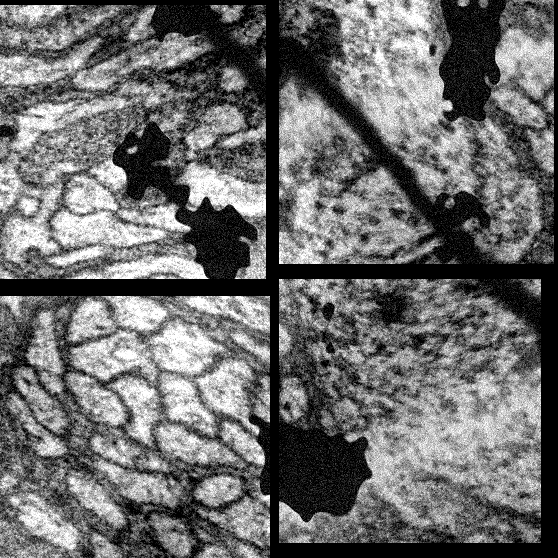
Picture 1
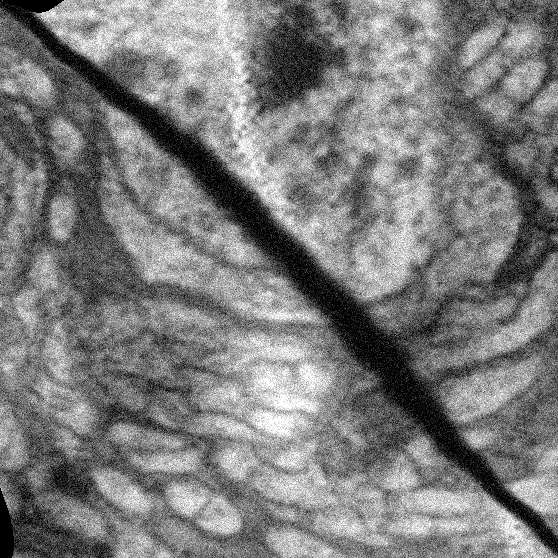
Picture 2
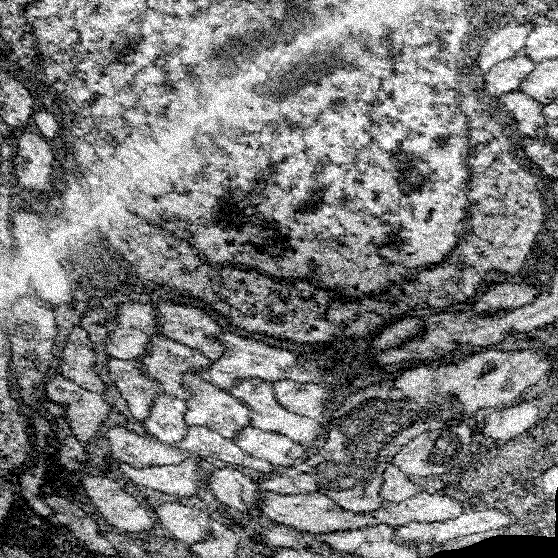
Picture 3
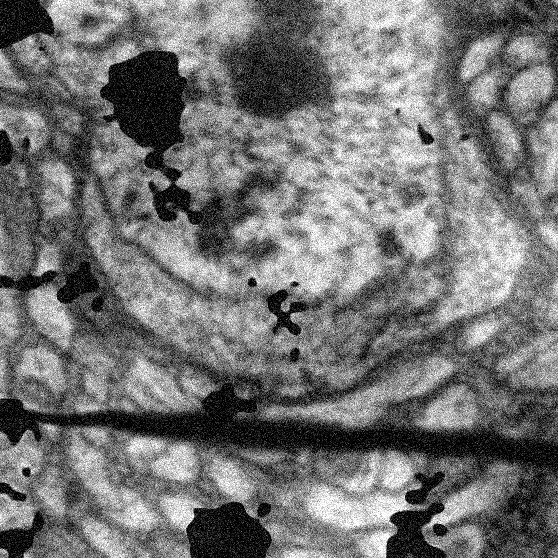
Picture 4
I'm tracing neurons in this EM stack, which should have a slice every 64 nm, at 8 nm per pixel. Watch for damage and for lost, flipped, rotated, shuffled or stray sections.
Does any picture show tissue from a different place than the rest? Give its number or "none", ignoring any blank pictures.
none

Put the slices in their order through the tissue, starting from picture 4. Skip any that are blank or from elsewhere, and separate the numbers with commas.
4, 3, 2, 1

